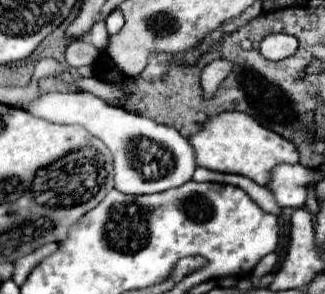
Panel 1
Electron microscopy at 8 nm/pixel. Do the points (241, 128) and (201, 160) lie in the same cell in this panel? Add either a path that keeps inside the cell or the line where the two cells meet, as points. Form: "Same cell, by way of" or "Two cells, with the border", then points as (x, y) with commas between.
Same cell, by way of (240, 130), (212, 141)

